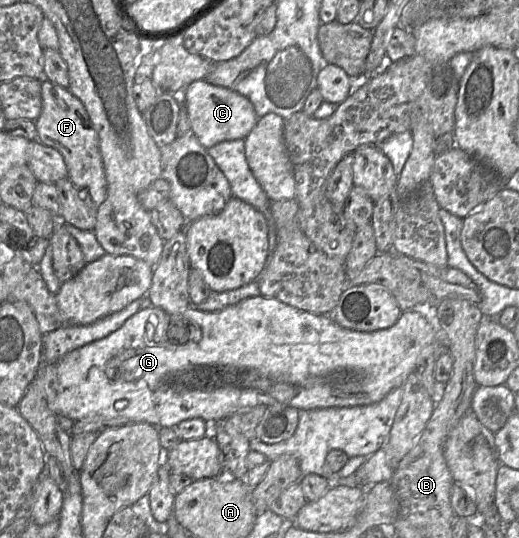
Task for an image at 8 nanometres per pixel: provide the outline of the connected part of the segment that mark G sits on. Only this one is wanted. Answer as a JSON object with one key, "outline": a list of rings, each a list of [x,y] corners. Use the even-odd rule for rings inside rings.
{"outline":[[[262,295],[246,298],[235,305],[226,307],[216,312],[205,312],[195,306],[190,306],[182,313],[170,314],[158,307],[140,309],[137,313],[125,321],[122,327],[108,336],[77,348],[59,359],[55,363],[44,363],[39,367],[39,376],[43,378],[43,387],[46,393],[47,405],[57,416],[64,416],[73,421],[78,421],[91,415],[101,415],[111,418],[124,418],[129,423],[145,422],[157,428],[176,427],[184,420],[201,418],[212,424],[229,418],[235,412],[257,405],[264,405],[268,408],[272,406],[290,406],[298,410],[311,410],[328,407],[350,407],[369,405],[382,400],[392,389],[401,387],[407,377],[415,372],[415,365],[420,351],[429,344],[441,343],[440,331],[435,326],[433,318],[425,314],[424,311],[406,310],[401,313],[396,323],[385,329],[362,332],[341,327],[334,322],[330,315],[317,315],[302,309],[285,304],[280,300],[268,298]],[[185,324],[183,338],[179,337],[176,330],[174,337],[178,341],[168,337],[170,325]],[[199,326],[201,330],[200,340],[194,340],[194,329]],[[121,356],[120,361],[107,370],[108,363],[115,357]]]}

